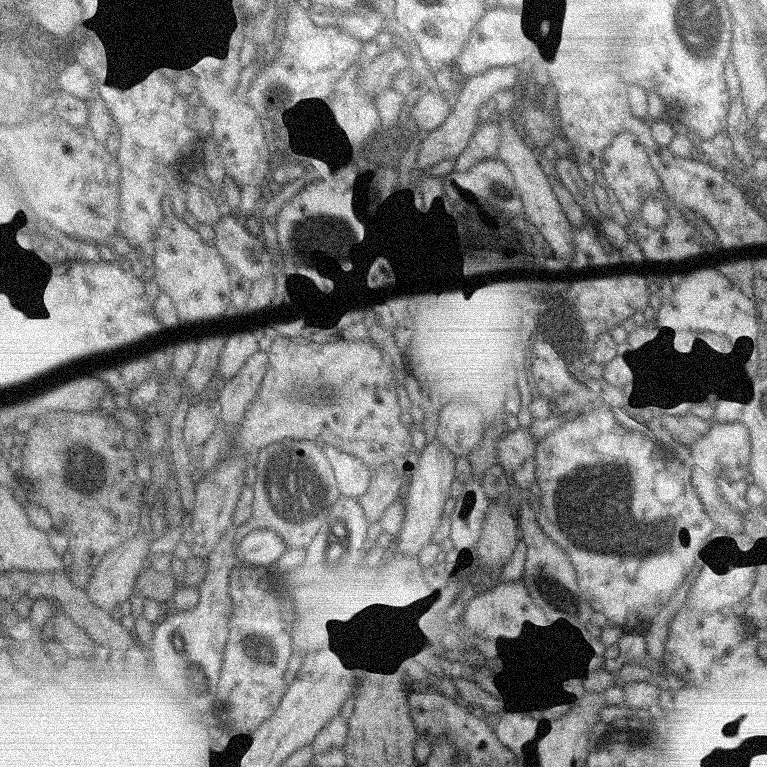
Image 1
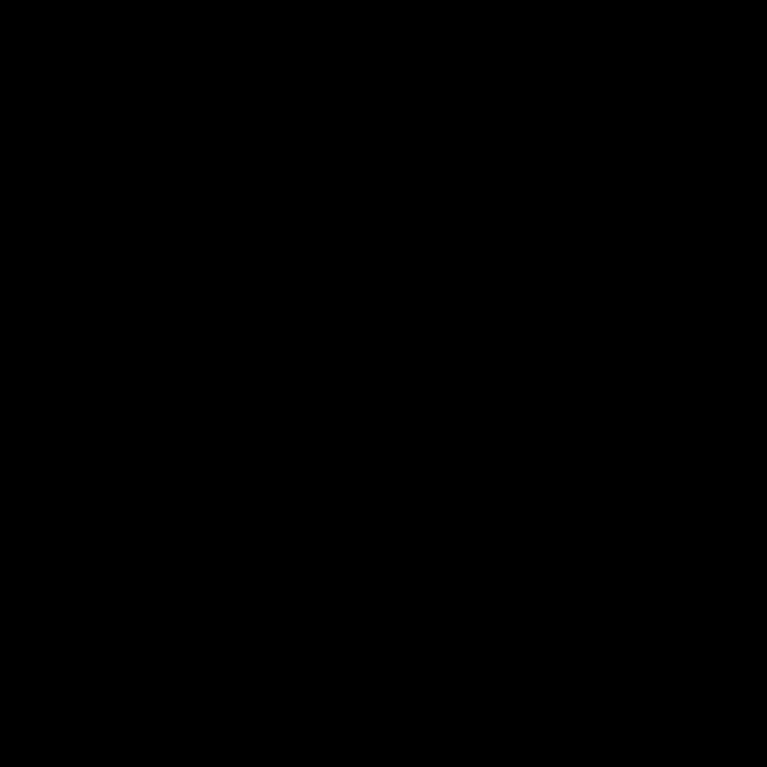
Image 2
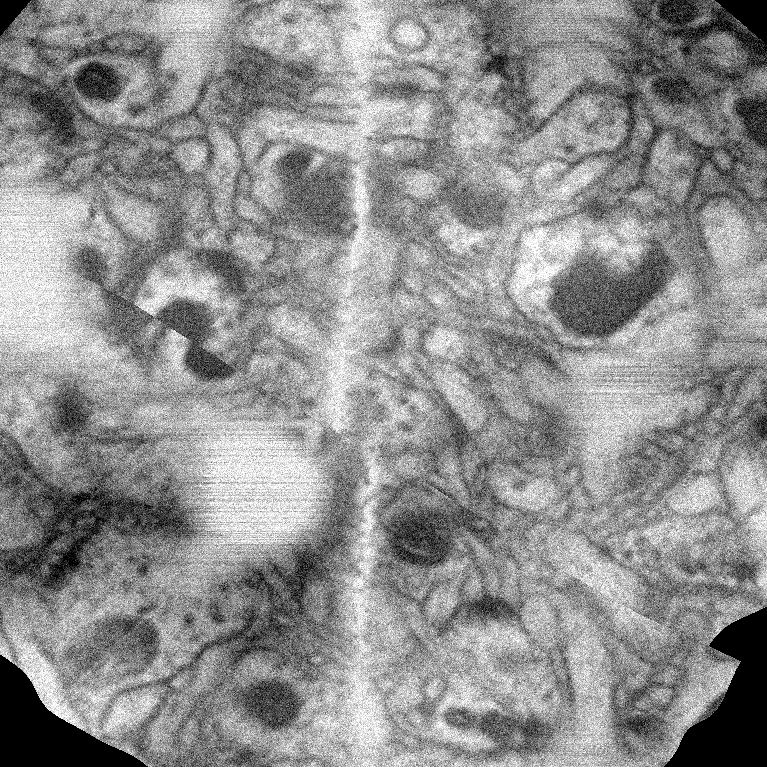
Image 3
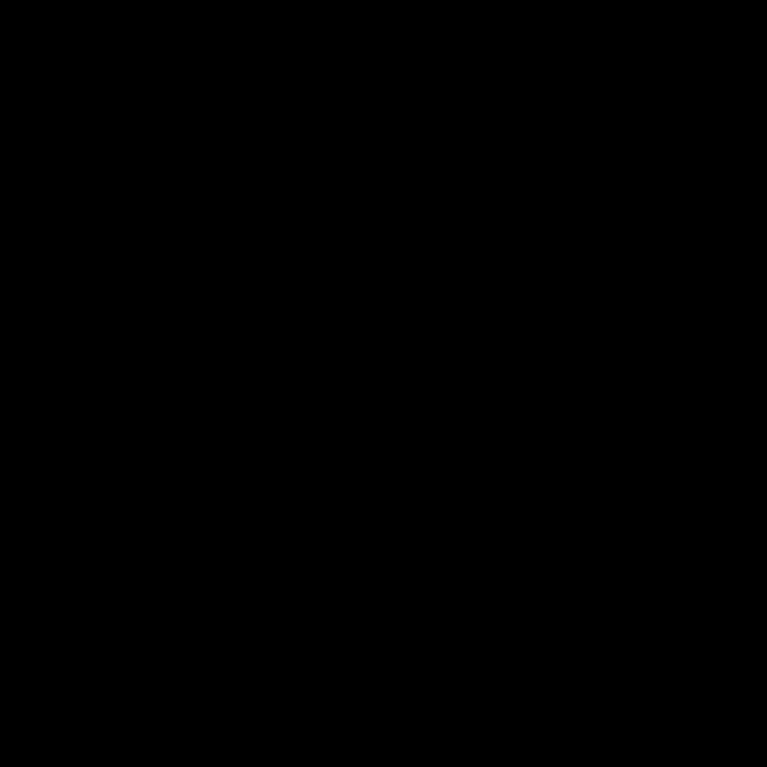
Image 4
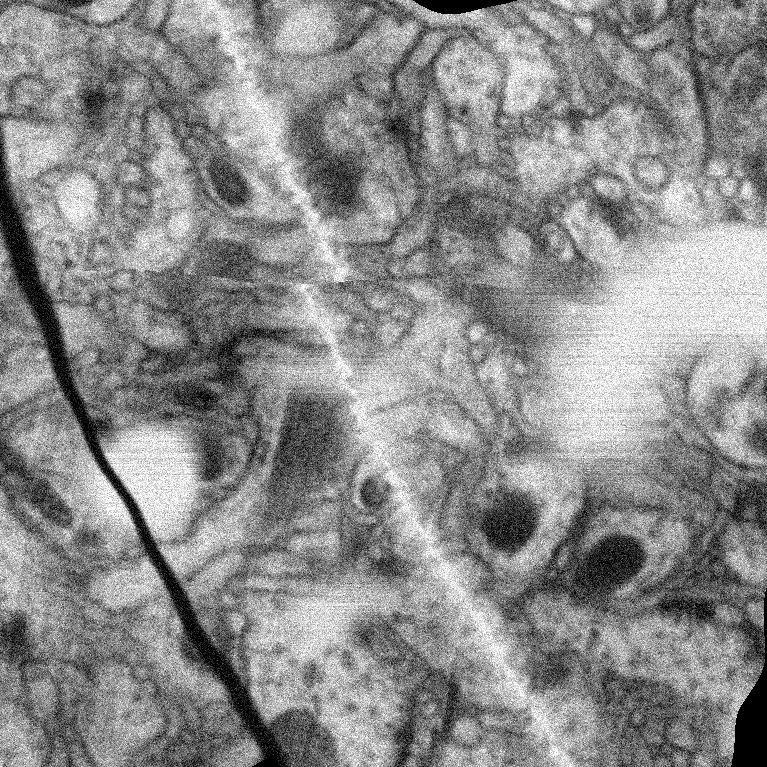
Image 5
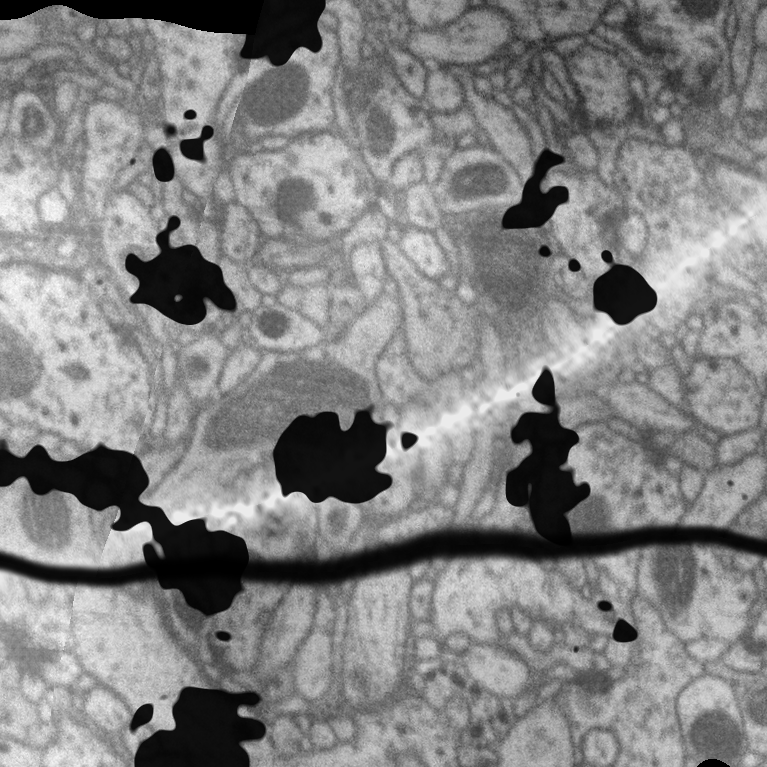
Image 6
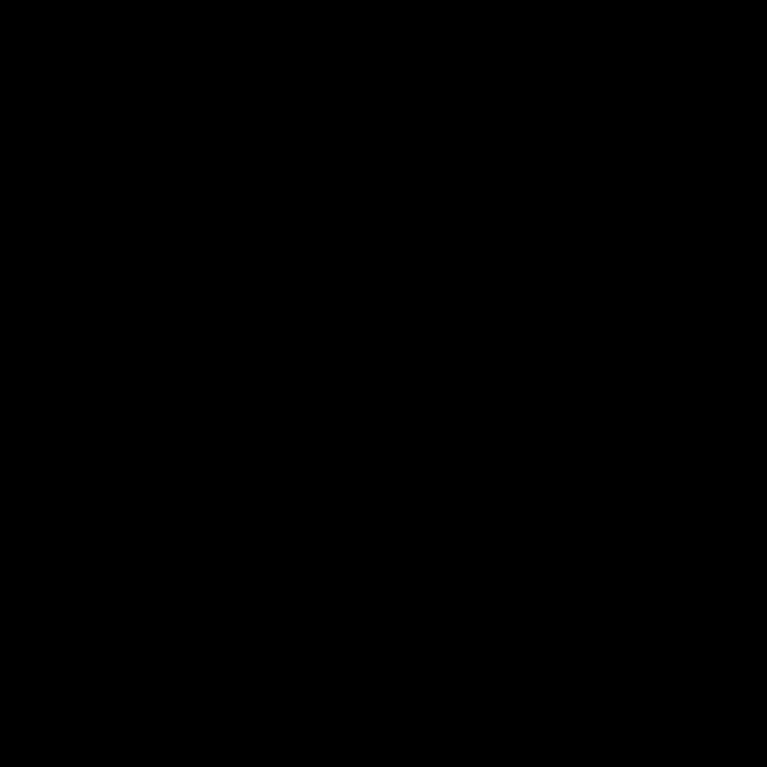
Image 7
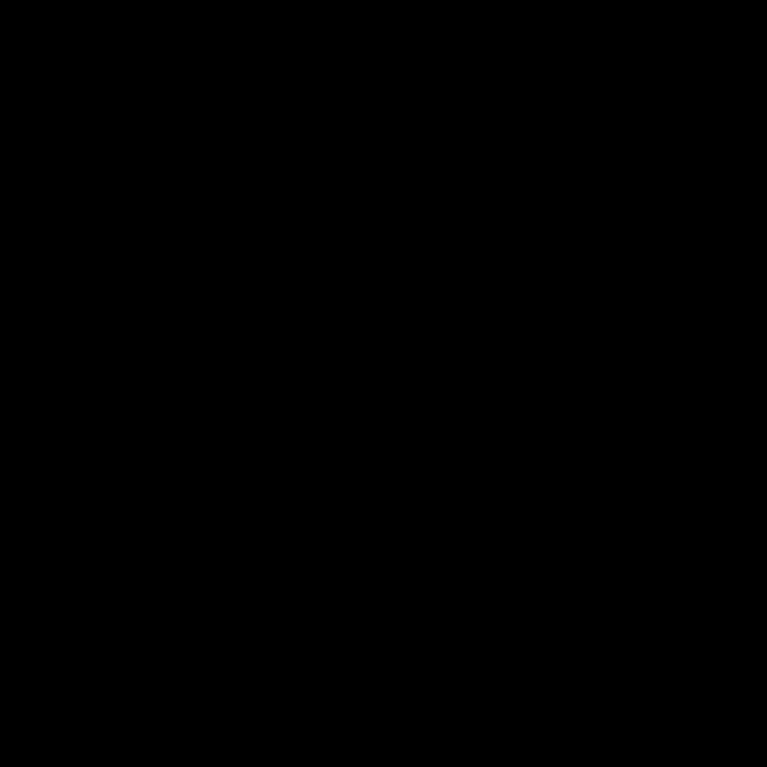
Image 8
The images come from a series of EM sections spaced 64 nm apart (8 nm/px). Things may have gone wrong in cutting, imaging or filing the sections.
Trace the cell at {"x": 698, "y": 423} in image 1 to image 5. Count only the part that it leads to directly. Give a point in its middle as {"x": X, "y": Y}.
{"x": 409, "y": 91}

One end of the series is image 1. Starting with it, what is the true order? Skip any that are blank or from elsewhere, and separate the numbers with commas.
1, 3, 5, 6

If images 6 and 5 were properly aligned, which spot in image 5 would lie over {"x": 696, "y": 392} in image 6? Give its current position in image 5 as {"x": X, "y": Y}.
{"x": 464, "y": 107}

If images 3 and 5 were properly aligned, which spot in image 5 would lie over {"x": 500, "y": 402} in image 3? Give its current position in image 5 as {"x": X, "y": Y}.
{"x": 236, "y": 287}

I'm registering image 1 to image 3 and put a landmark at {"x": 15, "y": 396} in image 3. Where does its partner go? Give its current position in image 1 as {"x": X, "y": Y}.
{"x": 153, "y": 111}

